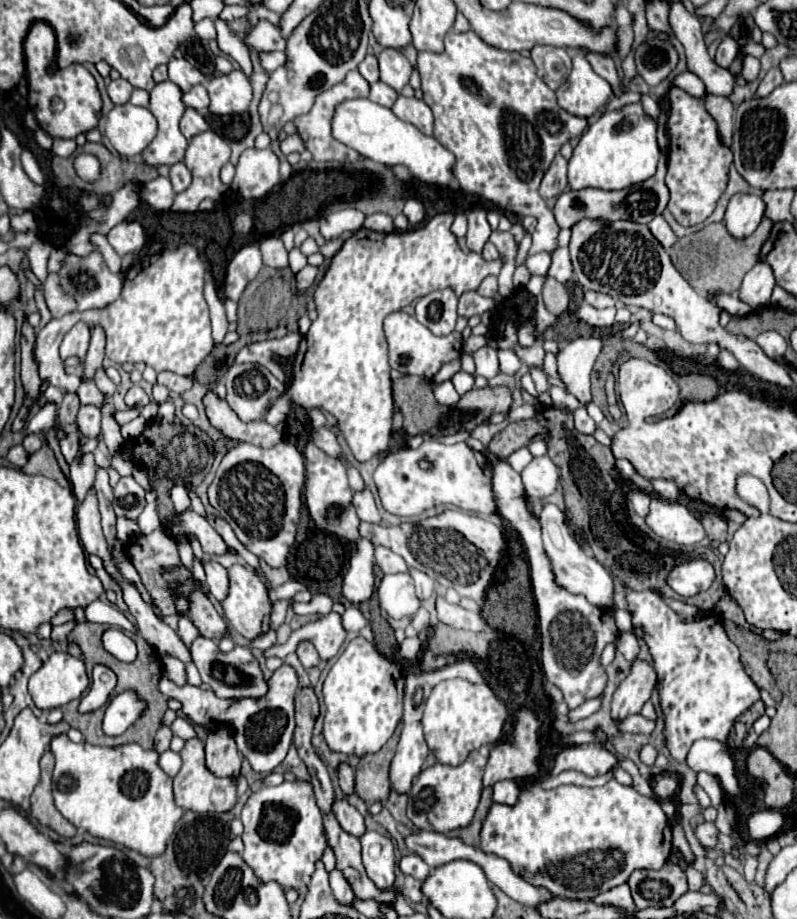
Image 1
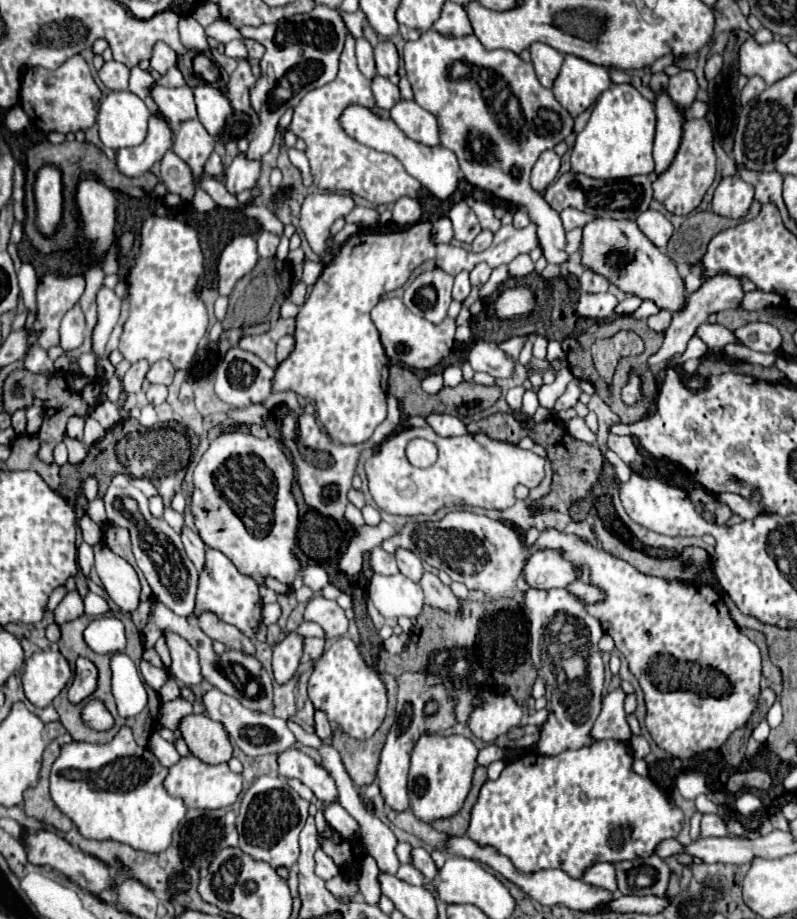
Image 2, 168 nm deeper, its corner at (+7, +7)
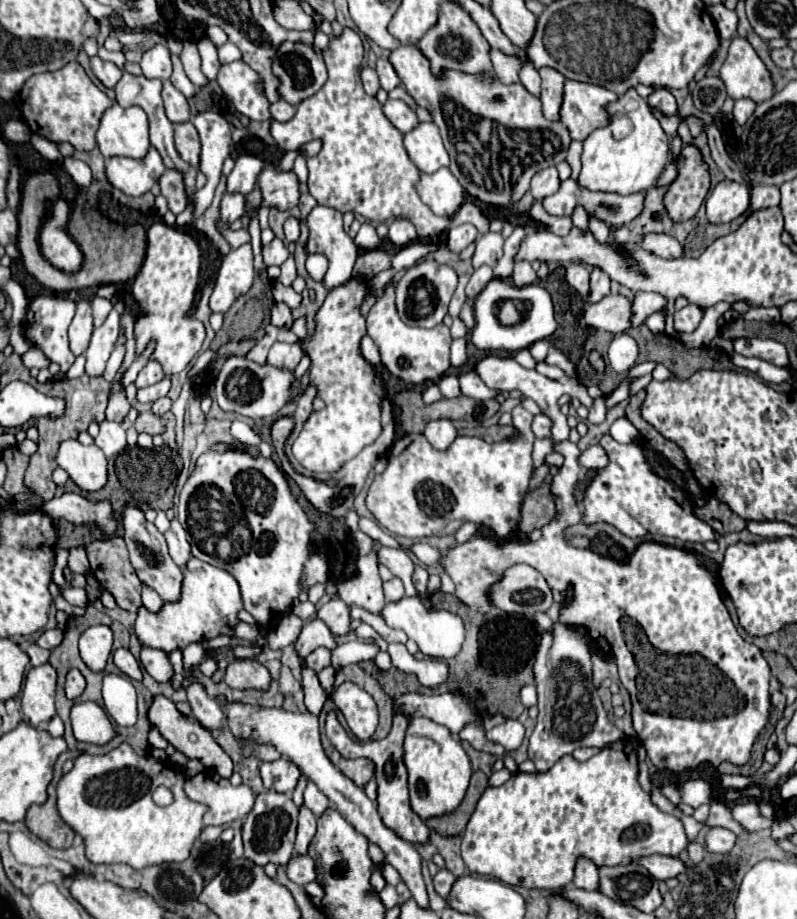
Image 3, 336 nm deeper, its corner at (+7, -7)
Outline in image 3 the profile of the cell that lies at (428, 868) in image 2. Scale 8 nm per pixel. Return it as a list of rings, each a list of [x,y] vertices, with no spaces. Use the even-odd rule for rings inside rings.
[[[446,868],[440,870],[440,872],[434,876],[434,888],[436,888],[436,892],[438,892],[442,898],[448,898],[454,882],[456,882],[456,876],[454,876],[450,870],[446,870]]]

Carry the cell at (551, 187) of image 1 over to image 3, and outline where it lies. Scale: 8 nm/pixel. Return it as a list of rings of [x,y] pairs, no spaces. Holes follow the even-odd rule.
[[[550,166],[550,168],[544,168],[538,174],[534,174],[532,184],[530,184],[530,194],[536,200],[544,200],[546,196],[554,194],[558,190],[558,186],[560,186],[558,170],[556,170],[556,166]]]

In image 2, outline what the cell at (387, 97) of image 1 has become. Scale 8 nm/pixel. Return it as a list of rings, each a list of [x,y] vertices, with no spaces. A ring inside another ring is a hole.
[[[374,76],[372,78],[372,94],[374,94],[376,106],[382,108],[382,110],[390,110],[392,104],[396,104],[396,100],[400,100],[398,86],[394,86],[384,76]]]

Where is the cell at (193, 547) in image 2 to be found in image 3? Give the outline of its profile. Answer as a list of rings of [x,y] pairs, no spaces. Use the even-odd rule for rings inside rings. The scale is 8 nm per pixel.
[[[176,518],[170,522],[170,528],[164,532],[164,536],[166,536],[166,544],[168,544],[168,552],[170,552],[172,560],[178,566],[184,566],[184,562],[188,562],[188,558],[192,558],[192,554],[190,554],[190,546],[188,546],[184,528],[180,526],[180,522]]]

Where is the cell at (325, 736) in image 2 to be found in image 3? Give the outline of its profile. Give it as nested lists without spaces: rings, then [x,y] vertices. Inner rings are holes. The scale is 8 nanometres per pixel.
[[[300,660],[300,664],[302,664],[302,690],[304,690],[306,708],[308,708],[308,712],[312,712],[312,714],[318,716],[320,710],[322,710],[322,706],[324,706],[324,702],[326,702],[326,692],[324,692],[324,688],[318,682],[316,672],[310,670],[304,664],[304,660]]]

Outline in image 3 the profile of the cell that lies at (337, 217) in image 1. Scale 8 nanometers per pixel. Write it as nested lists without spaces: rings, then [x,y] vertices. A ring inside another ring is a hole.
[[[316,206],[308,214],[306,222],[308,222],[308,228],[310,228],[310,240],[306,244],[306,250],[312,252],[312,254],[324,254],[328,258],[330,266],[328,266],[328,272],[326,272],[322,284],[328,290],[334,290],[334,288],[342,286],[344,282],[348,282],[352,278],[352,268],[354,268],[356,258],[358,258],[358,248],[354,246],[352,238],[348,236],[348,232],[342,226],[342,212],[328,208],[328,206]]]

